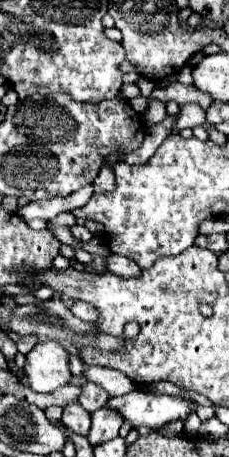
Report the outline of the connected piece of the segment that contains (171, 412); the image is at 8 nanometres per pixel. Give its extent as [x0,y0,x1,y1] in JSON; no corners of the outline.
[107,392,197,428]

